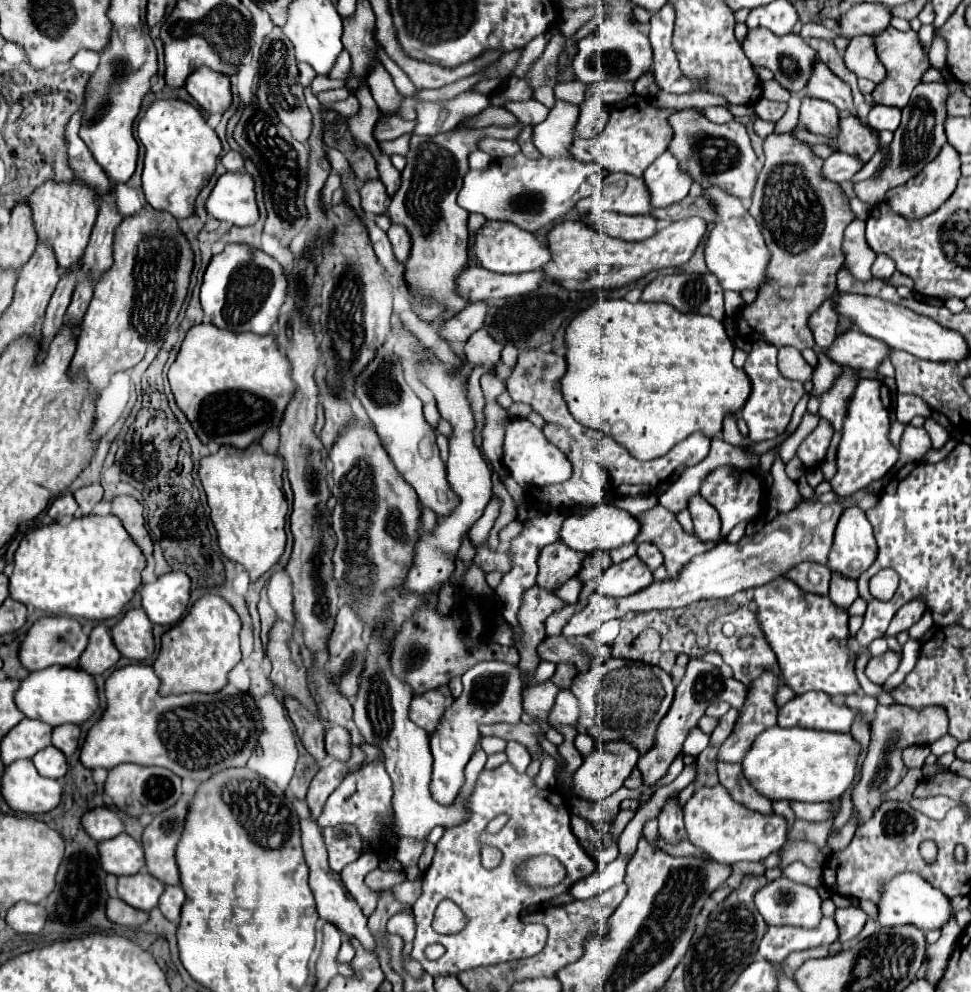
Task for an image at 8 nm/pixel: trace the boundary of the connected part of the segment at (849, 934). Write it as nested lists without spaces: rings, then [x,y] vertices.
[[[846,907],[846,909],[836,909],[834,913],[834,921],[840,929],[840,941],[850,941],[850,939],[856,939],[858,933],[862,931],[864,923],[866,923],[868,915],[858,909],[858,907]]]

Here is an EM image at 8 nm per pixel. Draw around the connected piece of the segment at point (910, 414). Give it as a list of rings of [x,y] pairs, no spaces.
[[[897,395],[896,398],[896,419],[903,424],[908,424],[915,416],[928,418],[932,410],[922,399],[916,399],[912,395]]]

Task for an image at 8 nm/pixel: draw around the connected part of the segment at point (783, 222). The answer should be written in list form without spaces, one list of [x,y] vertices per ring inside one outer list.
[[[770,133],[764,141],[764,167],[758,175],[756,189],[750,203],[750,213],[756,219],[768,249],[772,251],[772,259],[768,265],[770,281],[758,291],[758,297],[752,305],[746,305],[738,315],[738,333],[746,341],[764,339],[776,347],[790,345],[798,351],[806,347],[814,347],[814,337],[808,325],[810,315],[820,307],[836,291],[836,273],[844,263],[842,255],[842,237],[844,229],[855,219],[848,208],[848,199],[838,183],[830,183],[830,179],[822,179],[822,161],[810,147],[810,143],[802,143],[802,139],[794,139],[794,133]]]

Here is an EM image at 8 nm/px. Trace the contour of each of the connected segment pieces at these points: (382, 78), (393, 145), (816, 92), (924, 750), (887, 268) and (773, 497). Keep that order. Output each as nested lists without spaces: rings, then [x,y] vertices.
[[[374,63],[370,73],[368,73],[368,87],[372,91],[372,97],[376,101],[376,105],[382,111],[396,111],[402,103],[402,95],[398,93],[398,89],[392,83],[390,73],[382,67],[382,63]]]
[[[402,135],[394,141],[386,141],[386,143],[380,143],[380,151],[382,153],[388,153],[388,151],[408,151],[408,141],[410,141],[410,135]]]
[[[818,59],[814,61],[812,67],[812,75],[806,83],[806,95],[808,97],[816,97],[822,101],[828,101],[832,105],[838,107],[838,111],[852,111],[852,115],[856,115],[854,103],[852,103],[852,93],[850,87],[840,81],[824,63],[820,63]]]
[[[920,745],[908,747],[904,751],[904,763],[906,767],[924,767],[924,761],[928,755],[930,755],[930,747],[920,747]]]
[[[882,253],[876,255],[876,261],[872,265],[872,273],[876,273],[876,277],[890,277],[894,273],[894,261]]]
[[[776,457],[770,473],[774,477],[774,483],[770,487],[770,507],[774,507],[778,513],[790,513],[794,507],[798,507],[802,497],[796,483],[786,477],[780,457]]]

